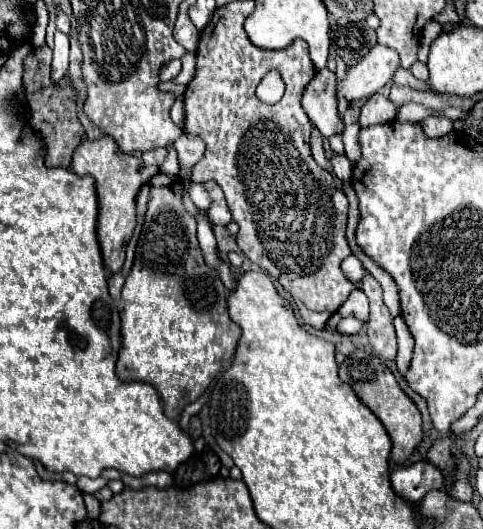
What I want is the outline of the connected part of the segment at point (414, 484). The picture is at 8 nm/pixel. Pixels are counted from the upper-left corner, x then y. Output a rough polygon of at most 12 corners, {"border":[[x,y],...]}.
{"border":[[429,462],[393,470],[391,484],[401,498],[417,502],[445,478]]}

